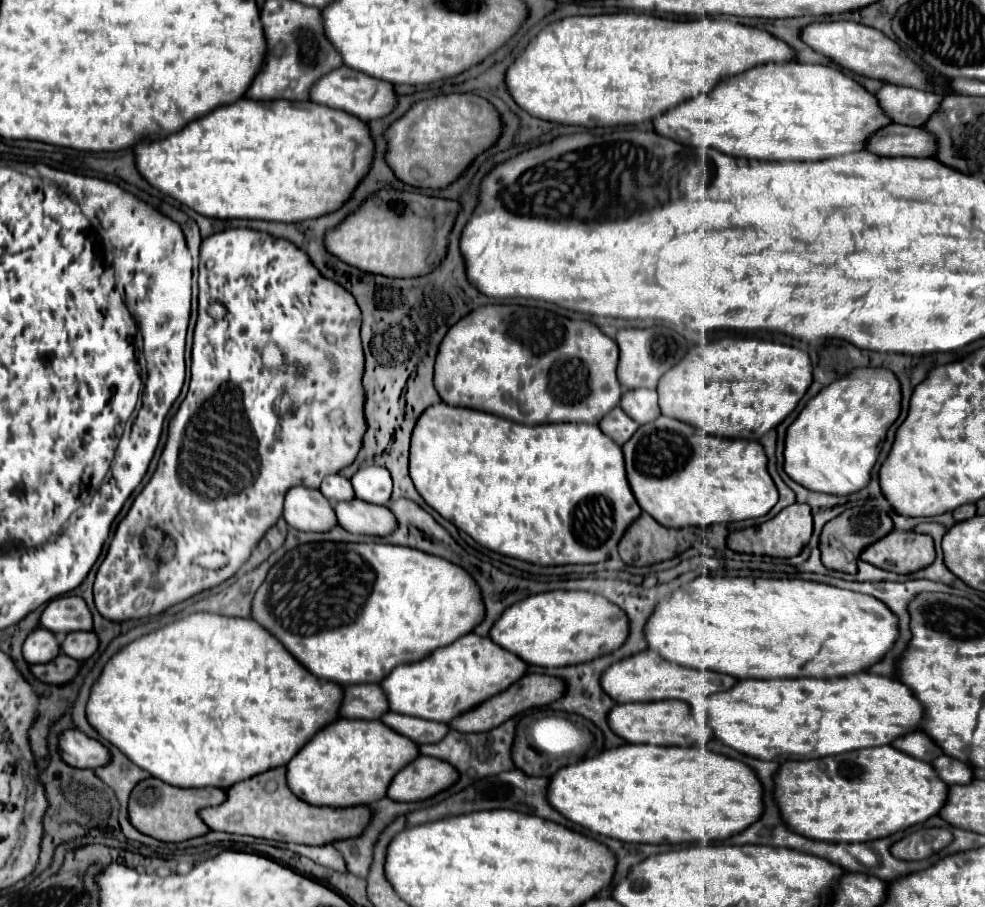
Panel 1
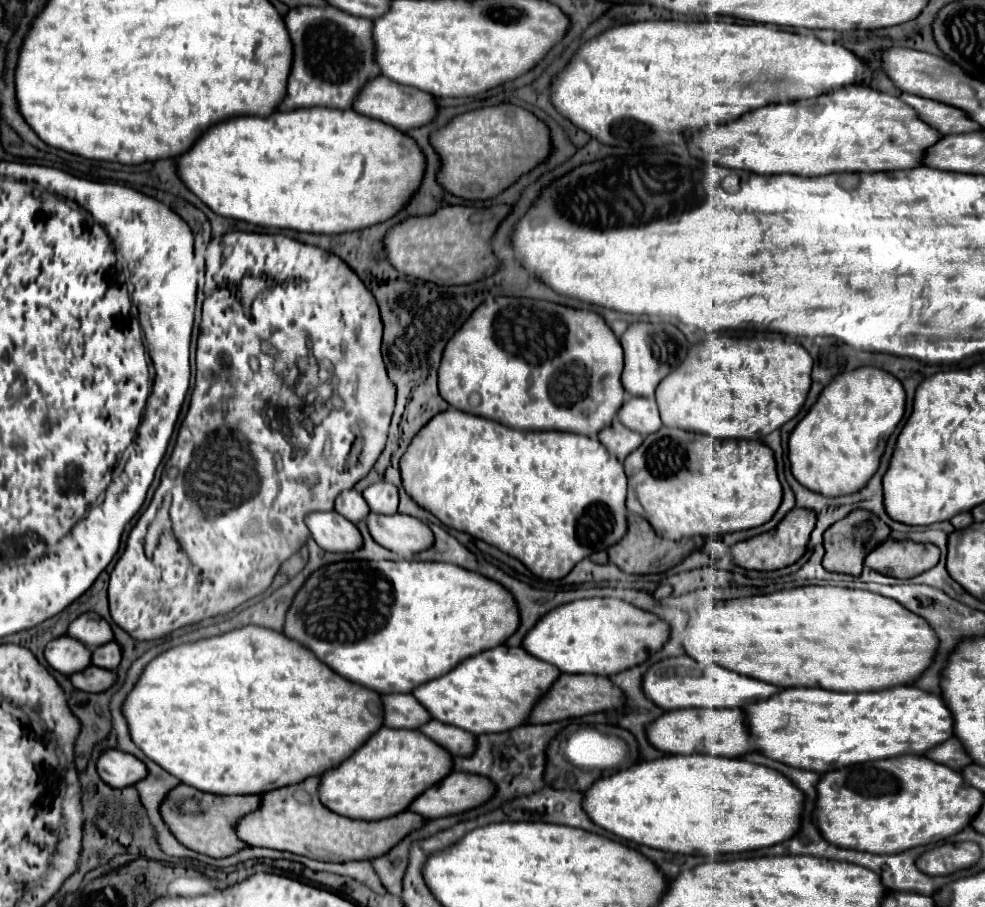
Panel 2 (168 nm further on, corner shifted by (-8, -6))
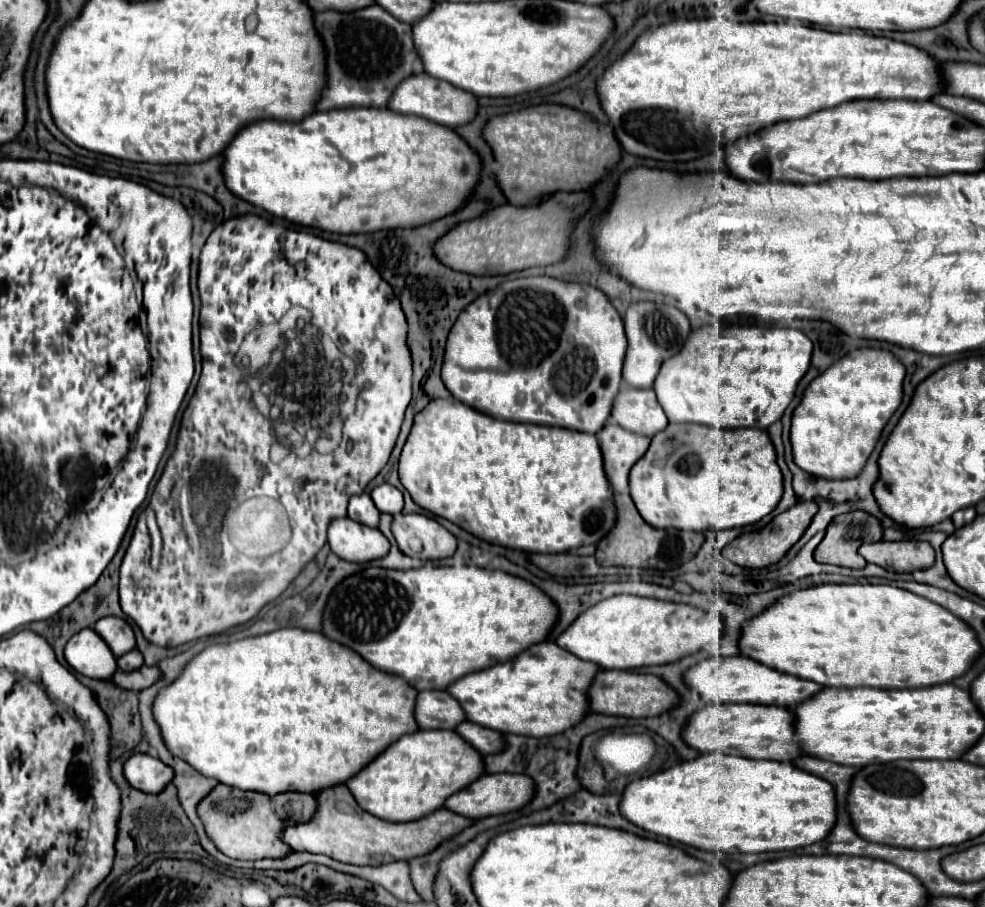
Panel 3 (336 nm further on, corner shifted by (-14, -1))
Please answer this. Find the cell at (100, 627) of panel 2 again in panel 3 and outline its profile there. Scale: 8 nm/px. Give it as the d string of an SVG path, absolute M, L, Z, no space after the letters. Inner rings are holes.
M102 617L96 621L94 631L108 643L114 655L122 655L122 651L130 651L136 647L136 639L132 627L120 617Z

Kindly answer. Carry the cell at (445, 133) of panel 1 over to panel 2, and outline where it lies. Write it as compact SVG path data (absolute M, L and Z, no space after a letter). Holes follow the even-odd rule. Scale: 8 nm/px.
M500 104L456 116L446 128L432 134L434 148L442 154L440 184L466 200L490 200L512 186L522 174L536 168L552 154L548 126L532 112ZM500 164L500 166L492 166Z

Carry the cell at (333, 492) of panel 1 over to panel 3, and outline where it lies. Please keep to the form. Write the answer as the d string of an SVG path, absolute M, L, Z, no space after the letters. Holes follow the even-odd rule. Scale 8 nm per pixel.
M360 493L360 495L352 495L350 497L348 517L354 517L362 525L376 527L378 519L380 519L380 511L376 509L376 505L372 503L372 499L370 499L368 493Z

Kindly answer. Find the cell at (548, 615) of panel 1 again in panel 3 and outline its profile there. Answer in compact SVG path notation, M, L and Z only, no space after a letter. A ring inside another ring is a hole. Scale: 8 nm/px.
M614 595L580 613L574 623L556 637L556 645L602 669L636 669L678 661L680 657L698 651L702 645L718 641L722 631L724 625L720 615L702 613L690 605L670 601Z

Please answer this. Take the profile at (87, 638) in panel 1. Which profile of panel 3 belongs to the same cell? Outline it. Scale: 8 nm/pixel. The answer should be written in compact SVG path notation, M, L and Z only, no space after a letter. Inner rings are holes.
M132 649L132 651L124 653L124 655L120 655L120 657L116 659L116 663L118 663L118 669L122 669L122 671L132 671L132 669L138 669L138 667L142 665L142 655L140 655L138 649Z

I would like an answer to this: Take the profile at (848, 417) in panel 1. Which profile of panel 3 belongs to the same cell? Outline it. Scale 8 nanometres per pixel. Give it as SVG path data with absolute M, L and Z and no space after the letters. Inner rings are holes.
M856 349L818 375L792 415L794 463L822 479L854 479L902 401L904 365L882 349Z

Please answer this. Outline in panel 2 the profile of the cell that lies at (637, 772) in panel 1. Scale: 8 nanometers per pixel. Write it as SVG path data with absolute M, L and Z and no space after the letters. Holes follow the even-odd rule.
M710 754L640 762L586 790L584 808L604 830L676 854L736 854L784 842L800 830L806 794L778 770Z

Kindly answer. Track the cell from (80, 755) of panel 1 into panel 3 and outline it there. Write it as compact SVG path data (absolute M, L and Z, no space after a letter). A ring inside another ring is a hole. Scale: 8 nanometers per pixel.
M134 753L124 763L124 777L126 781L140 791L146 793L158 793L162 787L166 787L172 779L172 771L168 765L164 765L160 759L146 755L146 753Z

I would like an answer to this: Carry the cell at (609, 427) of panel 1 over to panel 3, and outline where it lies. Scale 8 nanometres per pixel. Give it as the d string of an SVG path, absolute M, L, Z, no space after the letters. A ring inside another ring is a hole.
M608 423L606 427L602 427L602 431L598 431L596 437L602 447L604 469L610 479L612 491L614 493L626 491L630 467L646 453L650 437L626 431L616 423Z

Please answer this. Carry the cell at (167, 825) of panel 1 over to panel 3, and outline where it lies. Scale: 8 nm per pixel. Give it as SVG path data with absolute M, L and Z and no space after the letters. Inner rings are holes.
M216 785L198 805L196 813L218 851L232 859L264 859L282 857L290 847L278 839L278 831L290 823L302 823L314 813L314 797L306 793L266 795L256 791L240 791L228 785Z

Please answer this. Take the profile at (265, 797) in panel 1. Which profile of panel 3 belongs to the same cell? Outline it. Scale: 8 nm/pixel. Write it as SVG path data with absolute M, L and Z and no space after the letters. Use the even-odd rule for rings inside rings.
M334 785L314 793L316 797L316 811L312 819L288 825L280 831L280 839L292 851L308 851L308 853L322 853L342 863L390 863L390 861L406 861L414 855L422 855L432 851L440 841L456 835L464 827L472 823L472 819L456 815L448 809L436 809L422 819L408 821L408 823L390 823L378 819L366 811L362 811L350 791L344 785Z

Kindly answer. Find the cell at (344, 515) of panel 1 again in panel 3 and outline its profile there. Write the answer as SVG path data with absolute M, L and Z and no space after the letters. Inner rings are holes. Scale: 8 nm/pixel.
M394 515L392 535L402 553L418 559L444 559L456 547L456 537L426 515ZM414 541L420 541L420 553L414 553Z

